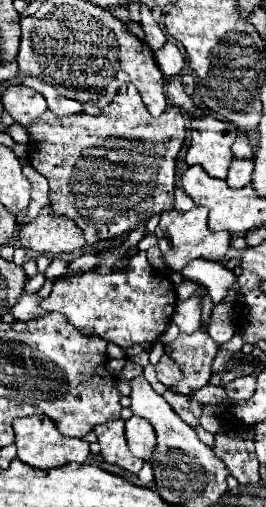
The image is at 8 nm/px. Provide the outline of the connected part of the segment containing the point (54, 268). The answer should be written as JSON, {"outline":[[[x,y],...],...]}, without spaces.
{"outline":[[[53,258],[51,260],[51,264],[49,264],[49,268],[47,268],[47,272],[43,274],[45,278],[59,278],[61,274],[65,274],[65,270],[67,270],[67,262],[65,260],[61,260],[61,258]]]}

